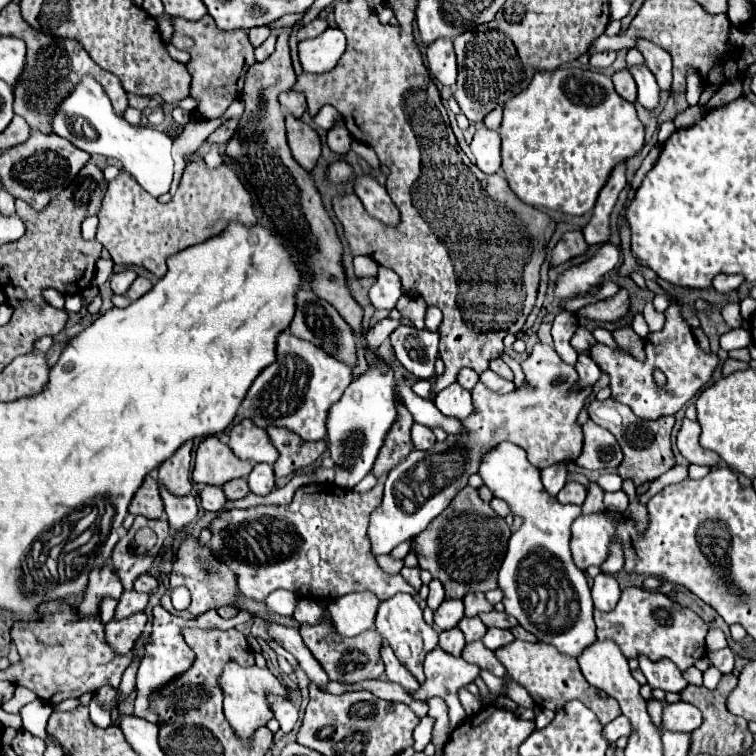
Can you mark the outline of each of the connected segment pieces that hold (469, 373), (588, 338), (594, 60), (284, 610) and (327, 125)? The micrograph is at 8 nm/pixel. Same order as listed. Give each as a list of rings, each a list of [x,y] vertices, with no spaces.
[[[462,368],[462,370],[458,372],[456,382],[458,382],[462,388],[470,390],[470,388],[474,388],[474,386],[478,384],[478,374],[476,374],[474,370],[470,370],[470,368]]]
[[[580,326],[576,332],[574,332],[574,336],[572,336],[572,340],[570,340],[570,344],[572,344],[572,348],[576,348],[578,352],[584,352],[584,350],[588,350],[590,346],[594,346],[594,336],[592,336],[592,332],[588,332],[588,328],[586,326]]]
[[[598,52],[598,54],[590,56],[590,66],[592,68],[606,68],[614,62],[614,58],[616,58],[616,52]]]
[[[276,590],[266,598],[266,608],[270,612],[280,614],[280,616],[292,616],[294,608],[296,608],[296,602],[298,602],[296,594],[286,592],[286,590]]]
[[[326,104],[326,106],[322,106],[322,108],[318,110],[318,116],[314,116],[314,122],[316,122],[320,128],[330,130],[332,124],[334,124],[334,120],[336,120],[336,116],[338,116],[336,108],[330,106],[330,104]]]

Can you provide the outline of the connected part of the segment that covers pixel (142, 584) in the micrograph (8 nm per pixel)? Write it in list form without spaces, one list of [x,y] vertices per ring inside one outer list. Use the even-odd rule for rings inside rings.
[[[140,574],[134,582],[134,590],[136,592],[146,592],[146,594],[152,594],[154,588],[158,588],[158,580],[152,576],[152,574]]]

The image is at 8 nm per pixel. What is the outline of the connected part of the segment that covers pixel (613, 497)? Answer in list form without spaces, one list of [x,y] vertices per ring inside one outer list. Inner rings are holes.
[[[623,490],[617,492],[606,492],[604,505],[606,506],[606,510],[622,514],[629,505],[628,496]]]

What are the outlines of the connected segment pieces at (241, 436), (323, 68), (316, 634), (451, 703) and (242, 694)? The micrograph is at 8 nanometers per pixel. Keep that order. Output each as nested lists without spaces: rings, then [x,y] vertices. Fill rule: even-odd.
[[[242,420],[236,426],[232,426],[228,446],[238,458],[248,460],[252,464],[274,464],[278,458],[278,452],[272,446],[266,430],[254,426],[250,420]]]
[[[328,28],[322,32],[322,36],[300,42],[298,56],[302,70],[310,74],[330,72],[340,60],[344,48],[346,48],[346,36],[340,28]]]
[[[318,624],[318,626],[300,626],[300,634],[304,644],[310,648],[314,658],[322,664],[330,680],[352,684],[362,680],[376,680],[384,672],[384,664],[380,660],[382,638],[376,634],[376,630],[362,632],[360,636],[354,636],[354,638],[342,638],[334,632],[332,626]]]
[[[434,648],[432,652],[426,654],[424,674],[426,682],[422,684],[422,688],[416,690],[416,696],[420,700],[432,696],[444,698],[448,706],[450,726],[458,728],[458,724],[466,718],[466,712],[458,700],[458,688],[464,688],[470,682],[474,682],[474,678],[480,674],[480,668],[468,664],[462,658],[446,654],[442,648]]]
[[[234,662],[226,664],[222,676],[220,676],[220,682],[222,682],[222,690],[224,690],[224,714],[226,714],[226,720],[230,722],[230,726],[234,728],[234,732],[240,736],[240,740],[244,744],[252,744],[254,740],[254,732],[264,726],[268,720],[274,718],[274,712],[268,704],[268,692],[280,696],[280,698],[288,698],[288,688],[268,670],[268,668],[258,668],[258,666],[252,666],[252,668],[244,668],[244,666],[238,666]]]

